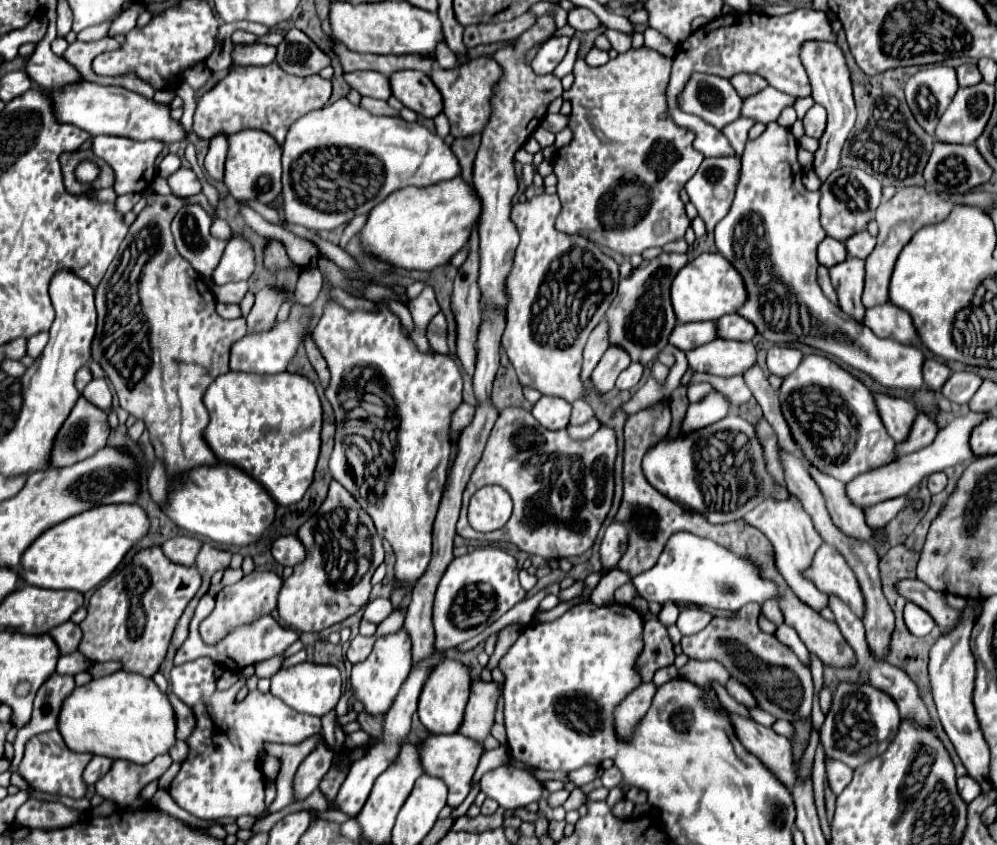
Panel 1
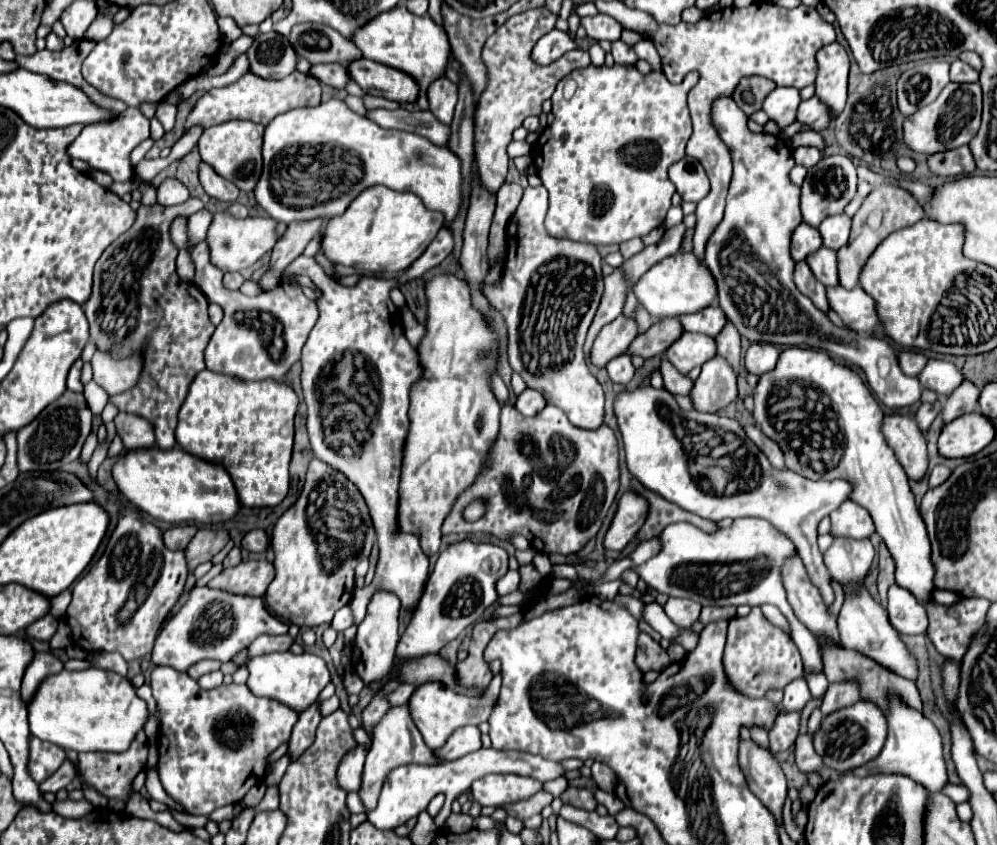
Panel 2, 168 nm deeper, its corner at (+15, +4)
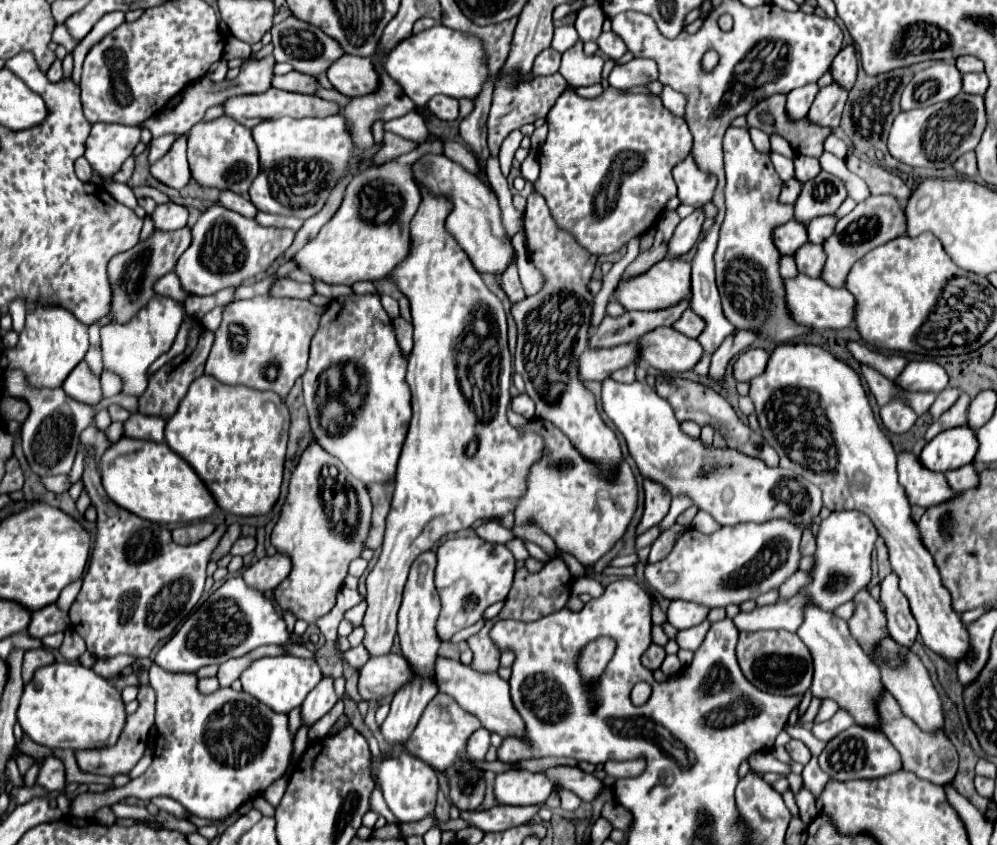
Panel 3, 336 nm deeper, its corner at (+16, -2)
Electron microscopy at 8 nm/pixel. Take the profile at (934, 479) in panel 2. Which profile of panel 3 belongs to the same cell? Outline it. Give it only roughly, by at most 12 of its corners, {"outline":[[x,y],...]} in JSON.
{"outline":[[968,464],[946,472],[956,492],[972,490],[980,484],[978,470]]}

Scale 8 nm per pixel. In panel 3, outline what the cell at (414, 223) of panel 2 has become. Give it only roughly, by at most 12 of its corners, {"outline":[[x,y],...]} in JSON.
{"outline":[[420,146],[364,168],[292,256],[314,282],[380,280],[408,256]]}

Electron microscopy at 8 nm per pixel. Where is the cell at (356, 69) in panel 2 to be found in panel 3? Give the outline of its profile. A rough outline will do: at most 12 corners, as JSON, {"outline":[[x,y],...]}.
{"outline":[[344,54],[326,70],[344,96],[376,90],[372,60]]}

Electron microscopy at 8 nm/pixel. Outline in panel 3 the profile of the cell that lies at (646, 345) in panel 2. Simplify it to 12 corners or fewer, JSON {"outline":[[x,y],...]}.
{"outline":[[634,342],[616,348],[586,348],[578,360],[580,382],[602,382],[628,366]]}

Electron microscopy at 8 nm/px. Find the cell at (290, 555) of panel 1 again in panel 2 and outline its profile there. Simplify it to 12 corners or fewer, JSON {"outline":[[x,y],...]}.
{"outline":[[265,530],[245,534],[241,546],[249,552],[265,552],[269,536]]}

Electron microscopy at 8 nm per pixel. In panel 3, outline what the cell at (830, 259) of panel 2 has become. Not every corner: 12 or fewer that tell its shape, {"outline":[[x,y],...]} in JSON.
{"outline":[[806,242],[798,248],[798,272],[820,278],[824,250],[820,244]]}

